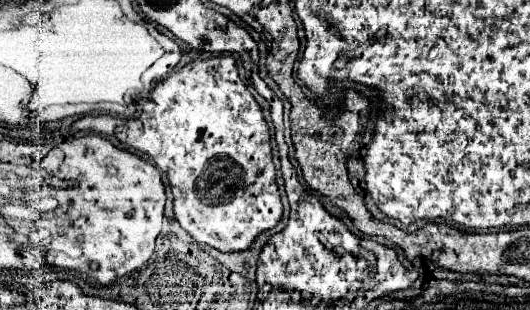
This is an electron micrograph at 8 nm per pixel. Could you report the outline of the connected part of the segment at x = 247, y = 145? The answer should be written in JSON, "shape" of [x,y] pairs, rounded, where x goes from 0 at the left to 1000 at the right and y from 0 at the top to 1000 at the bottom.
{"shape":[[[434,177],[370,190],[347,210],[340,229],[317,242],[309,261],[294,268],[260,384],[238,384],[230,403],[226,377],[162,371],[140,397],[140,416],[215,435],[238,474],[268,487],[291,513],[294,539],[321,577],[332,713],[374,784],[396,790],[423,816],[464,810],[491,752],[521,732],[532,700],[532,648],[521,597],[506,403],[494,377],[491,339],[453,255],[442,184]]]}

